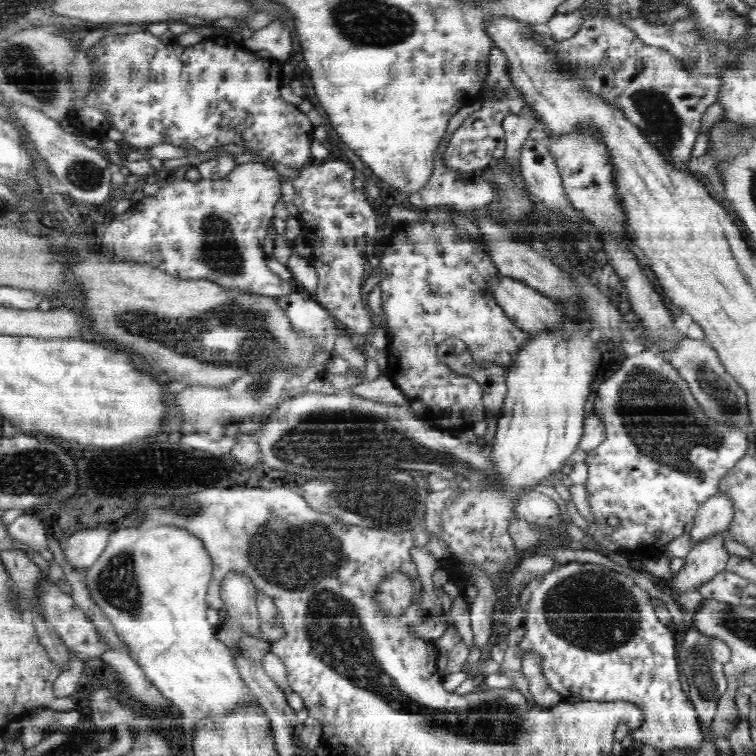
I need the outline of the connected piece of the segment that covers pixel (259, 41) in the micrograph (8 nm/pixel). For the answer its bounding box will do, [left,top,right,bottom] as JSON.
[246,18,292,62]

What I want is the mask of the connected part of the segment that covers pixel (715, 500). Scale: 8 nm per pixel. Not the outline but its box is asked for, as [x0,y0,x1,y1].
[690,491,733,546]

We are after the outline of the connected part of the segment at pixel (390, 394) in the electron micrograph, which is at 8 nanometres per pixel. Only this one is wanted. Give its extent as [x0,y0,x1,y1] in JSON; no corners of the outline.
[350,374,406,406]

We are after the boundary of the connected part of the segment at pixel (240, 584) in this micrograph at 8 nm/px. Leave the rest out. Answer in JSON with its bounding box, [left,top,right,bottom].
[221,571,259,637]

